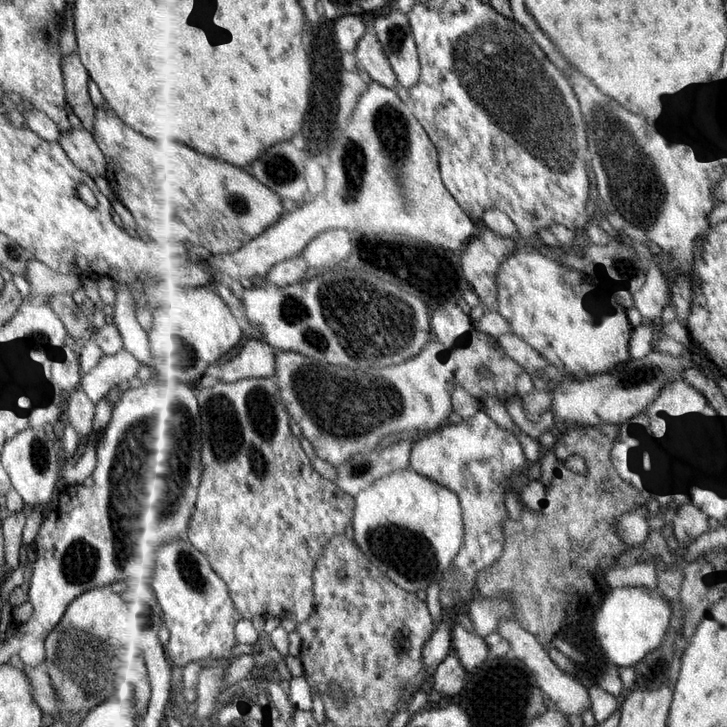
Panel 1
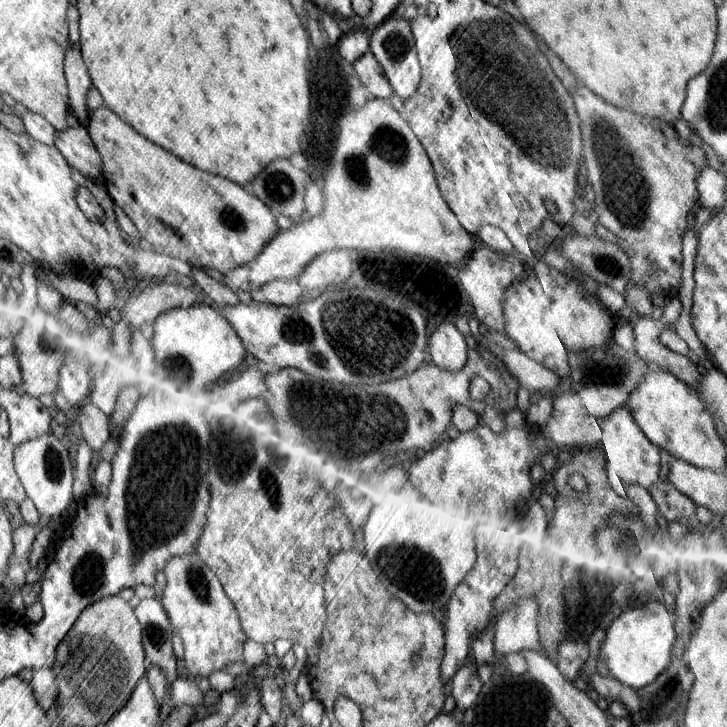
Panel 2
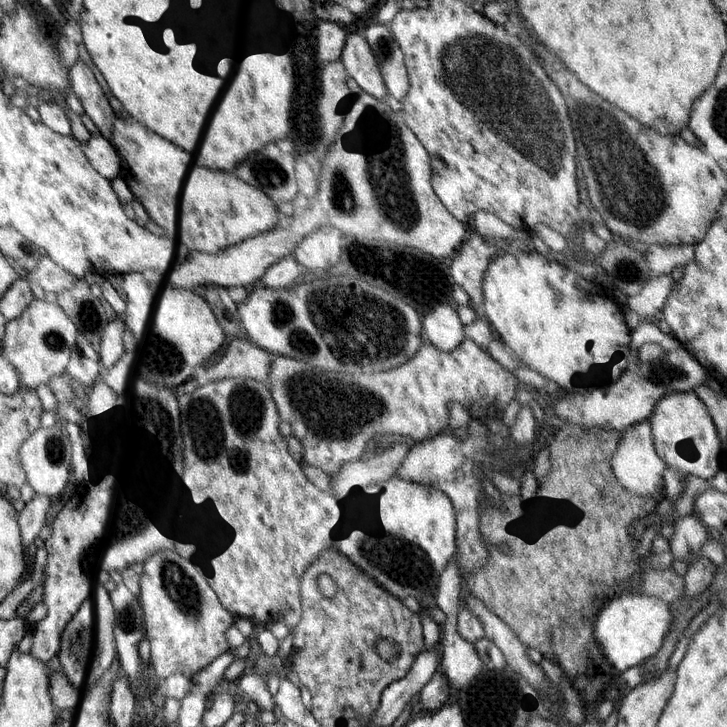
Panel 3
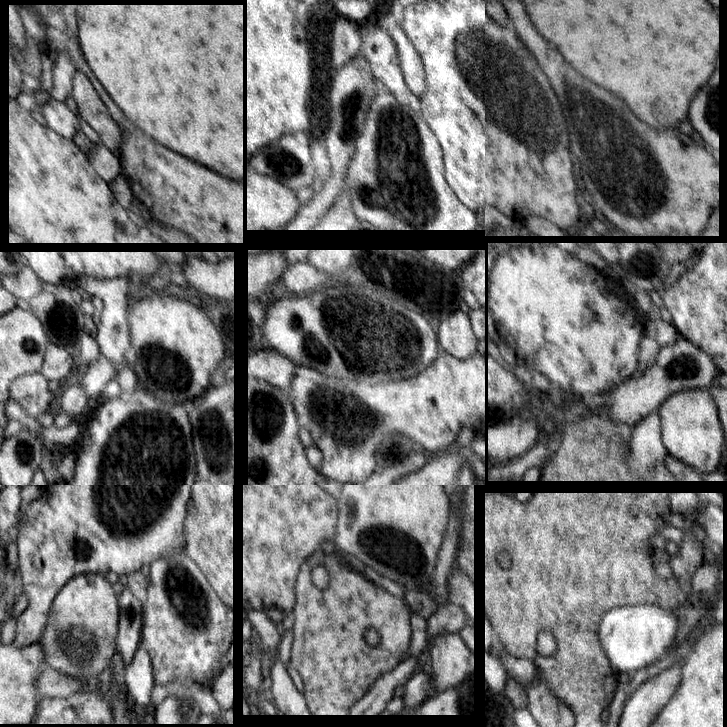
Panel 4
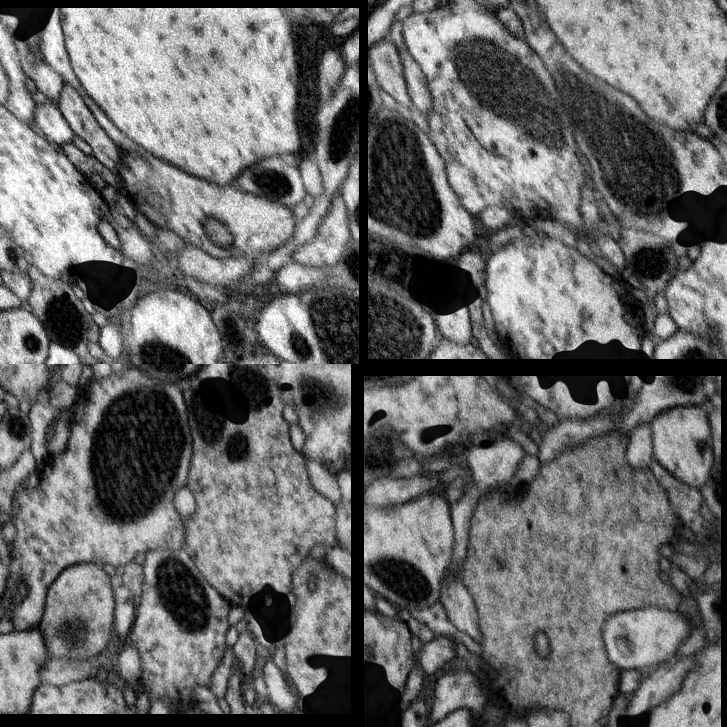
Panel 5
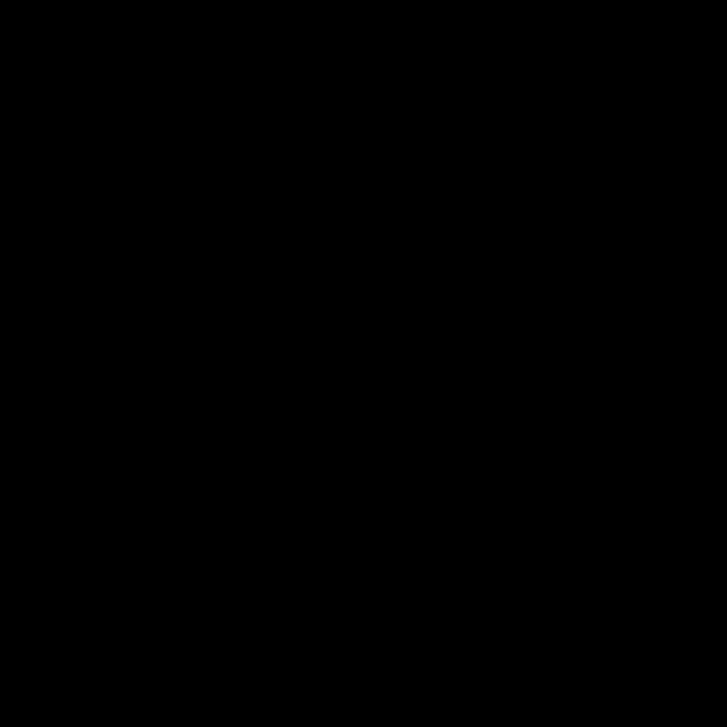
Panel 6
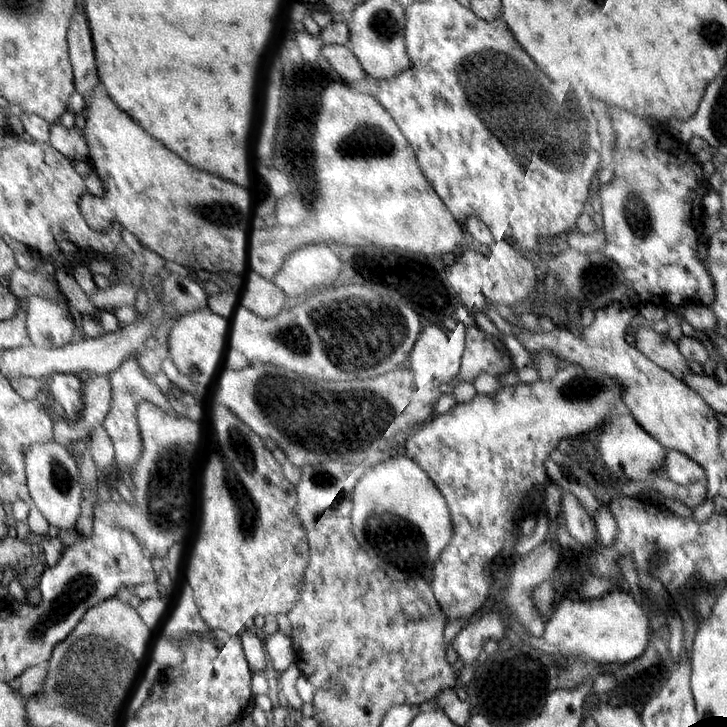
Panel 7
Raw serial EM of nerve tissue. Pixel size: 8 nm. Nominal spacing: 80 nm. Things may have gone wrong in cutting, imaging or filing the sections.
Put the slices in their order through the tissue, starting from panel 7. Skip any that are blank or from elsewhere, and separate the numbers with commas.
7, 2, 1, 3, 4, 5

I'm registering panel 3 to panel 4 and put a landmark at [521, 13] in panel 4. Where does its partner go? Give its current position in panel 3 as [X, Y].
[522, 18]

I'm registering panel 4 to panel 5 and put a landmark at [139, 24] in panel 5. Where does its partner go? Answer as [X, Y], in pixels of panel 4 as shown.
[152, 20]

